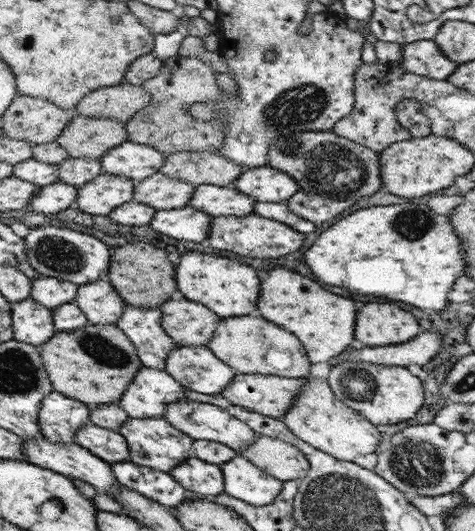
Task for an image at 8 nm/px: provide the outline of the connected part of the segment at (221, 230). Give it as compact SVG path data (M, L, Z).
M252 213L242 217L214 217L206 239L207 244L216 250L226 250L226 252L234 252L234 254L250 256L250 258L278 258L278 256L286 256L286 254L298 250L302 246L304 238L306 238L304 233L298 232L297 229L290 228L280 221Z

